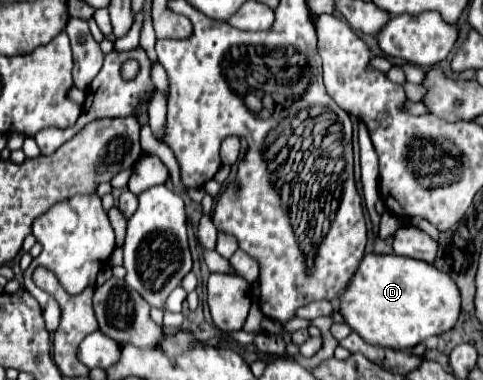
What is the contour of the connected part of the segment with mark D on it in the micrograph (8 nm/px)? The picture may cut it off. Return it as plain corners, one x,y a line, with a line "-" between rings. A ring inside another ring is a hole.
366,254
358,272
340,296
346,324
368,344
394,350
412,350
430,336
448,332
460,316
460,292
450,276
422,260
396,254

